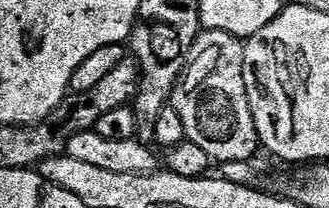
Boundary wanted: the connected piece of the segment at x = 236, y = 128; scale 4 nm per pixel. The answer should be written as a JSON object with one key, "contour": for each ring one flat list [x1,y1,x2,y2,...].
{"contour":[[201,29,192,45,192,57,172,91,170,105,177,110,179,119,185,129,185,139,202,148,212,160,223,164,226,162,252,162,256,150,261,149,258,128,254,124,254,116,250,112,250,100,246,96,246,80,244,79,244,42,230,32,222,30]]}

